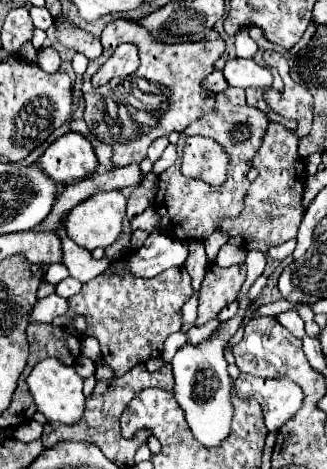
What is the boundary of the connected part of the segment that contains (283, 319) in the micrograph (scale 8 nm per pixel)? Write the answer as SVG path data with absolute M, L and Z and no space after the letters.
M287 310L287 312L283 312L283 314L279 314L279 316L275 316L293 336L297 336L297 338L303 338L305 336L305 322L303 322L303 318L295 312L295 310Z

